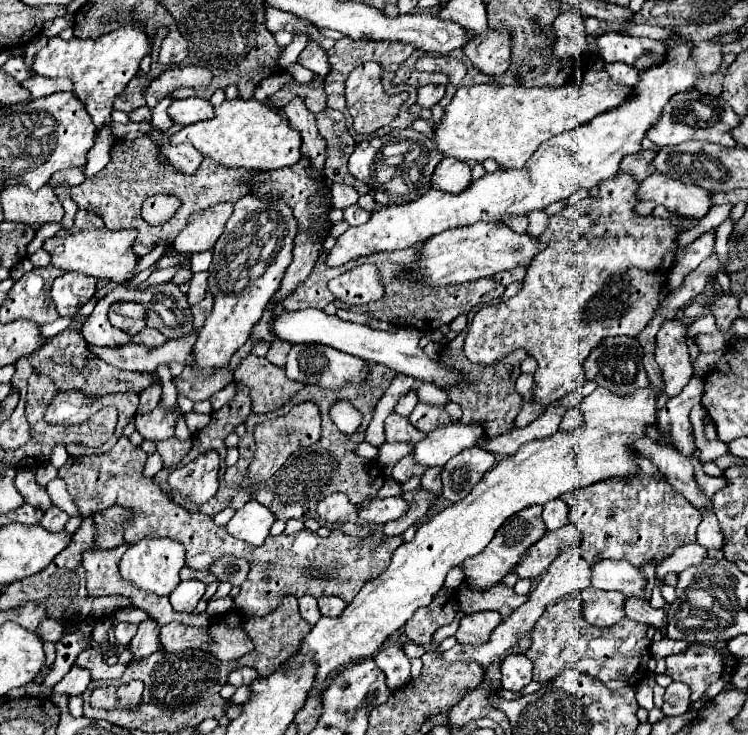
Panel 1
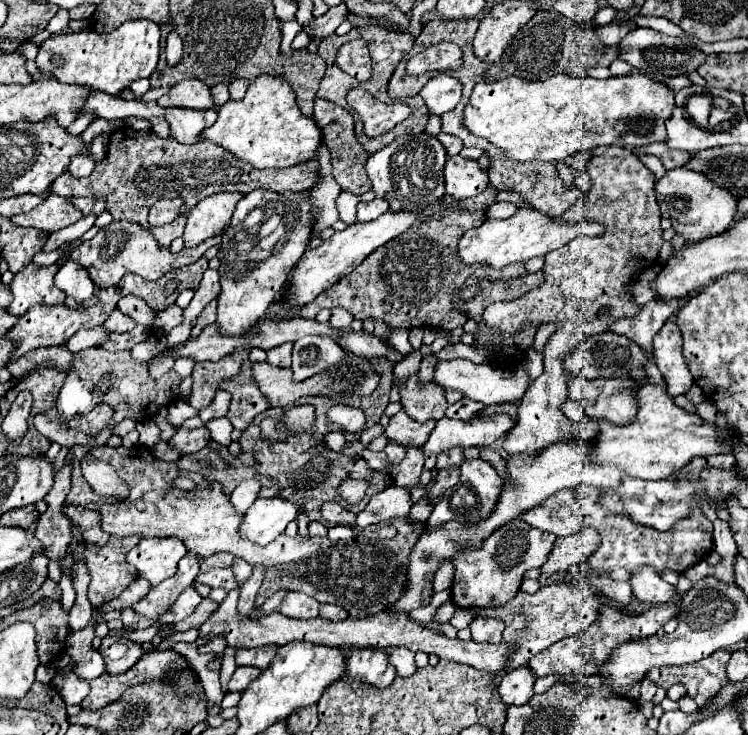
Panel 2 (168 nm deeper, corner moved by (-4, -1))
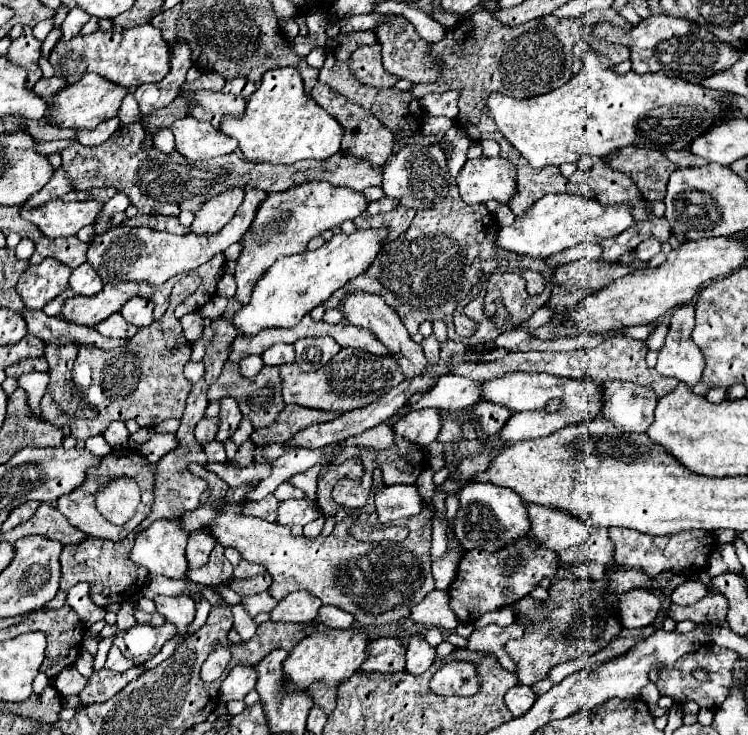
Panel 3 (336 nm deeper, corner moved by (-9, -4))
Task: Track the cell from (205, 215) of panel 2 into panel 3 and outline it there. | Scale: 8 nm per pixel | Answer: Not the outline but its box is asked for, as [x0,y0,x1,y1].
[192,189,244,235]

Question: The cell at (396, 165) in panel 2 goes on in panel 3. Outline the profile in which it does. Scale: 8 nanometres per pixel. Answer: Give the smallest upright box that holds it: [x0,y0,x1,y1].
[382,145,452,209]

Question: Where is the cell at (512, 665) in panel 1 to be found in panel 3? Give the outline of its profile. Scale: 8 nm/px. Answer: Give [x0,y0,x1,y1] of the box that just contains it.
[504,683,536,717]

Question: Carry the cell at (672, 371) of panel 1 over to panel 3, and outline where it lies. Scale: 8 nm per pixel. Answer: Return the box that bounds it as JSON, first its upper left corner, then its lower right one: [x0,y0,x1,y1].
[656,307,704,387]

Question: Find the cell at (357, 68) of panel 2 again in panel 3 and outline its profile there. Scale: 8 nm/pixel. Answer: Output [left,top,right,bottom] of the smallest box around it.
[348,45,396,87]

